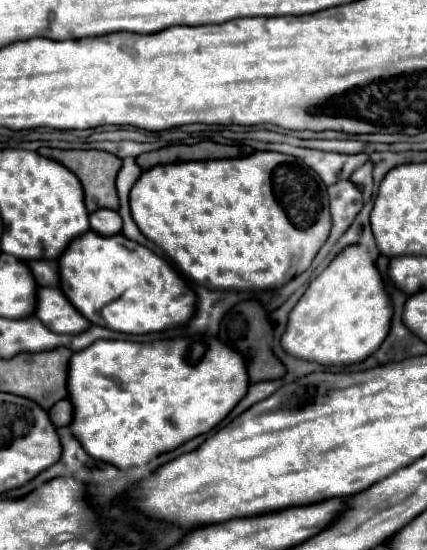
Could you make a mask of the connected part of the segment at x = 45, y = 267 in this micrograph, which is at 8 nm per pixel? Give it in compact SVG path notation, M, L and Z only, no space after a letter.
M32 260L26 264L32 270L38 286L58 286L58 264L56 264L56 260Z

